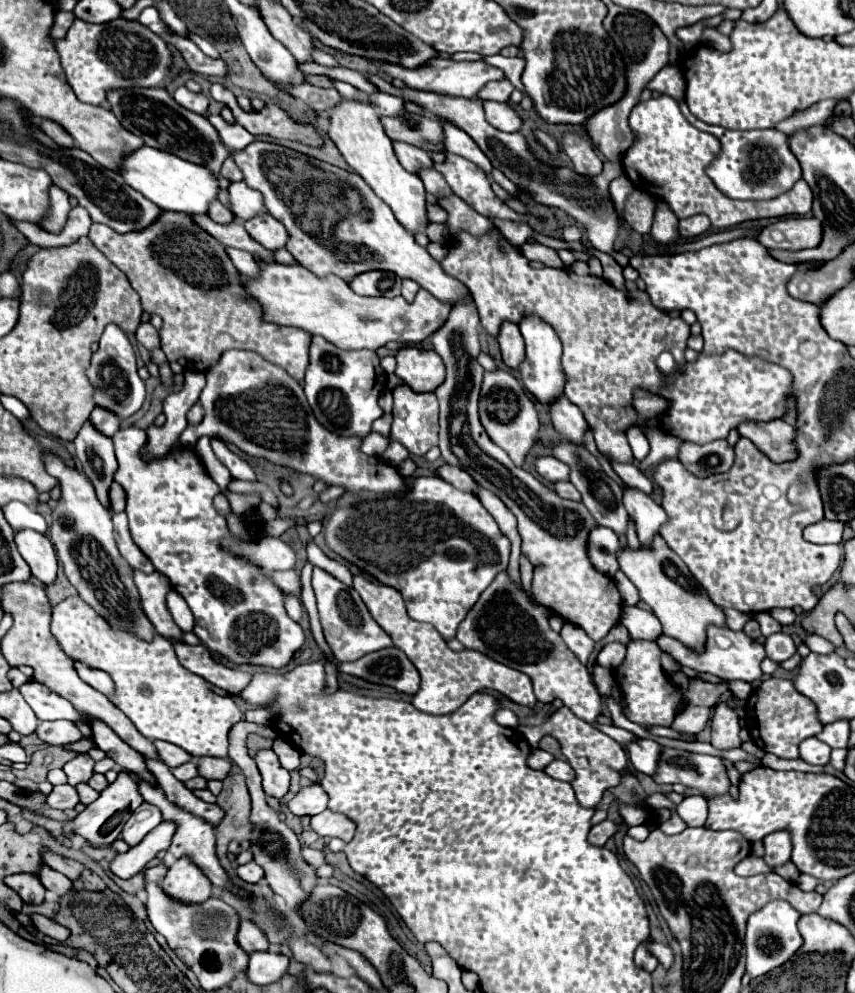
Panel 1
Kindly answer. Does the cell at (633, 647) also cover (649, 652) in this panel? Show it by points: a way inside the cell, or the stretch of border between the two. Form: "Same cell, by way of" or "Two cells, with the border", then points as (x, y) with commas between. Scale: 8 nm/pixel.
Same cell, by way of (641, 649)

